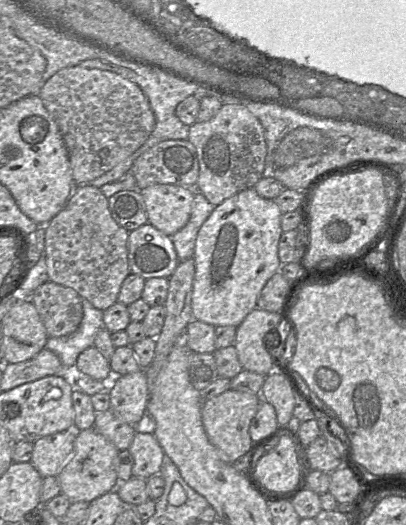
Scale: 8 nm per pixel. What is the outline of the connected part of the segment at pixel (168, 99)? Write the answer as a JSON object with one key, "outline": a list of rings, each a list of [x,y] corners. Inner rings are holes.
{"outline":[[[146,67],[145,73],[136,73],[135,71],[130,70],[130,73],[123,73],[119,75],[132,81],[140,87],[147,97],[155,117],[155,127],[148,139],[139,149],[138,157],[162,141],[188,139],[190,126],[183,124],[175,113],[176,107],[181,101],[191,95],[199,100],[201,99],[200,96],[211,96],[216,98],[216,94],[210,89],[206,89],[202,85],[187,81],[186,79],[160,67]]]}

